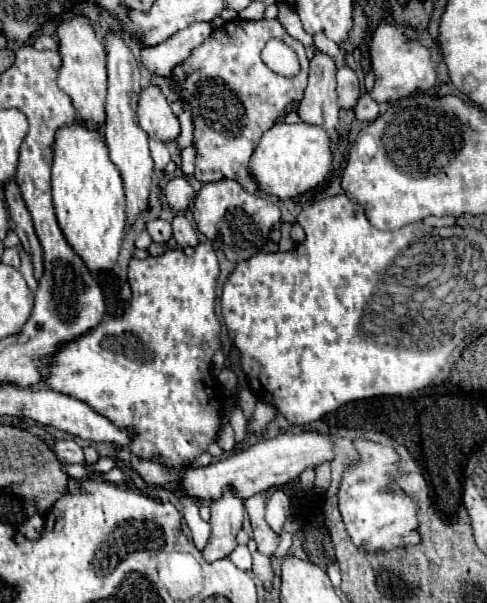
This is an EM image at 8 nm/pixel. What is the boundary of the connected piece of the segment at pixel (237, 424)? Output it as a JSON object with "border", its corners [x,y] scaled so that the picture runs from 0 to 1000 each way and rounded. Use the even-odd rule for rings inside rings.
{"border":[[[478,677],[478,687],[474,687],[474,693],[470,693],[470,700],[474,700],[474,710],[478,710],[478,716],[483,716],[483,733],[487,736],[495,736],[499,730],[503,730],[503,700],[507,693],[499,690],[499,683],[491,680],[491,677]]]}

